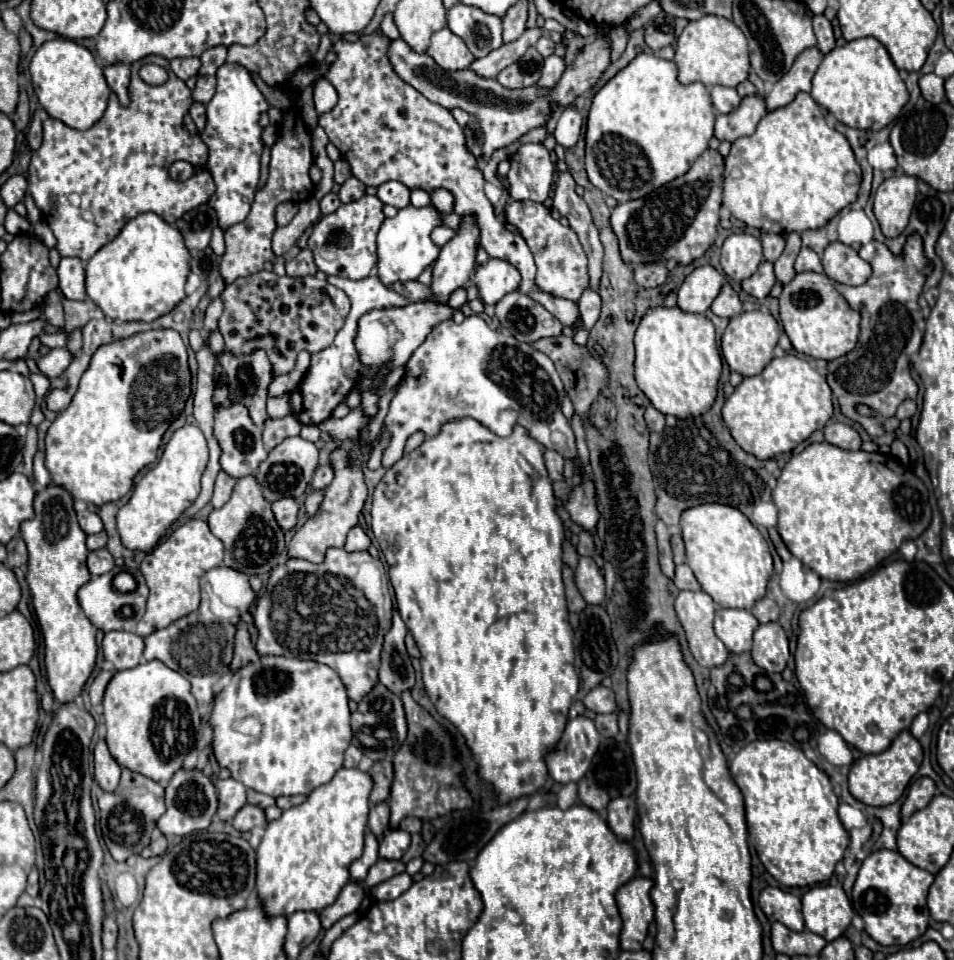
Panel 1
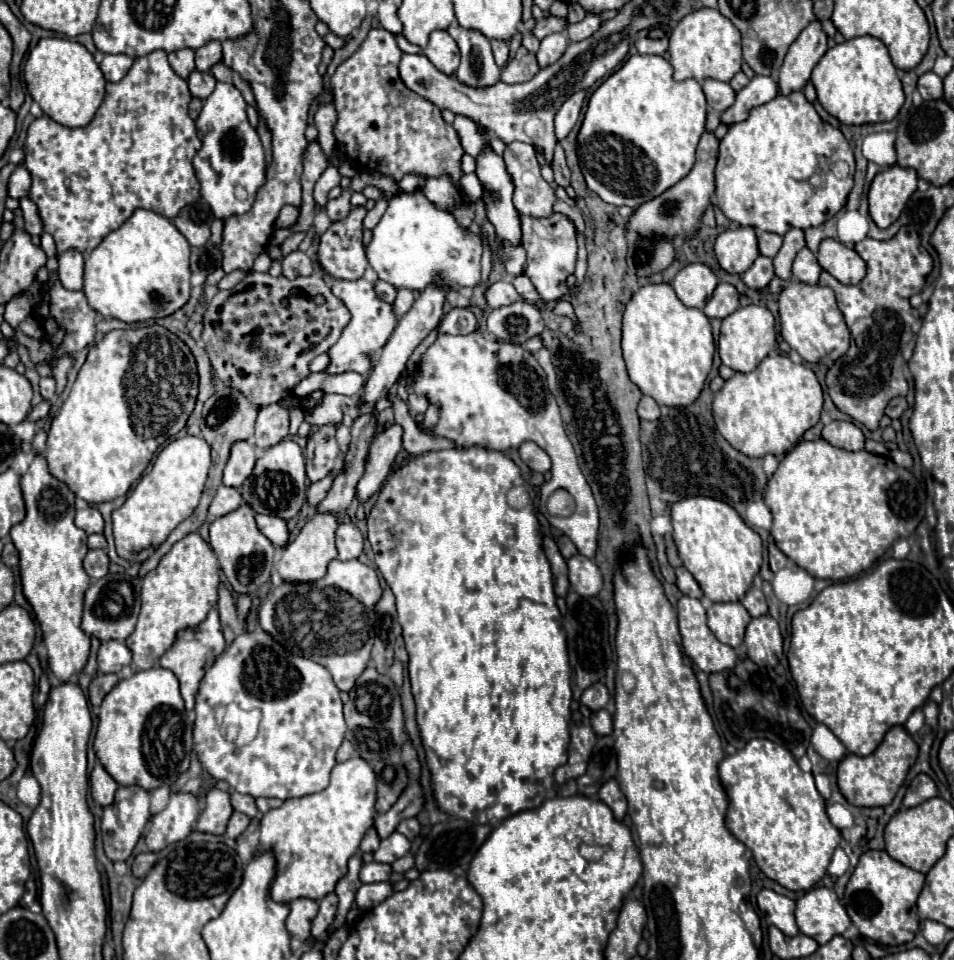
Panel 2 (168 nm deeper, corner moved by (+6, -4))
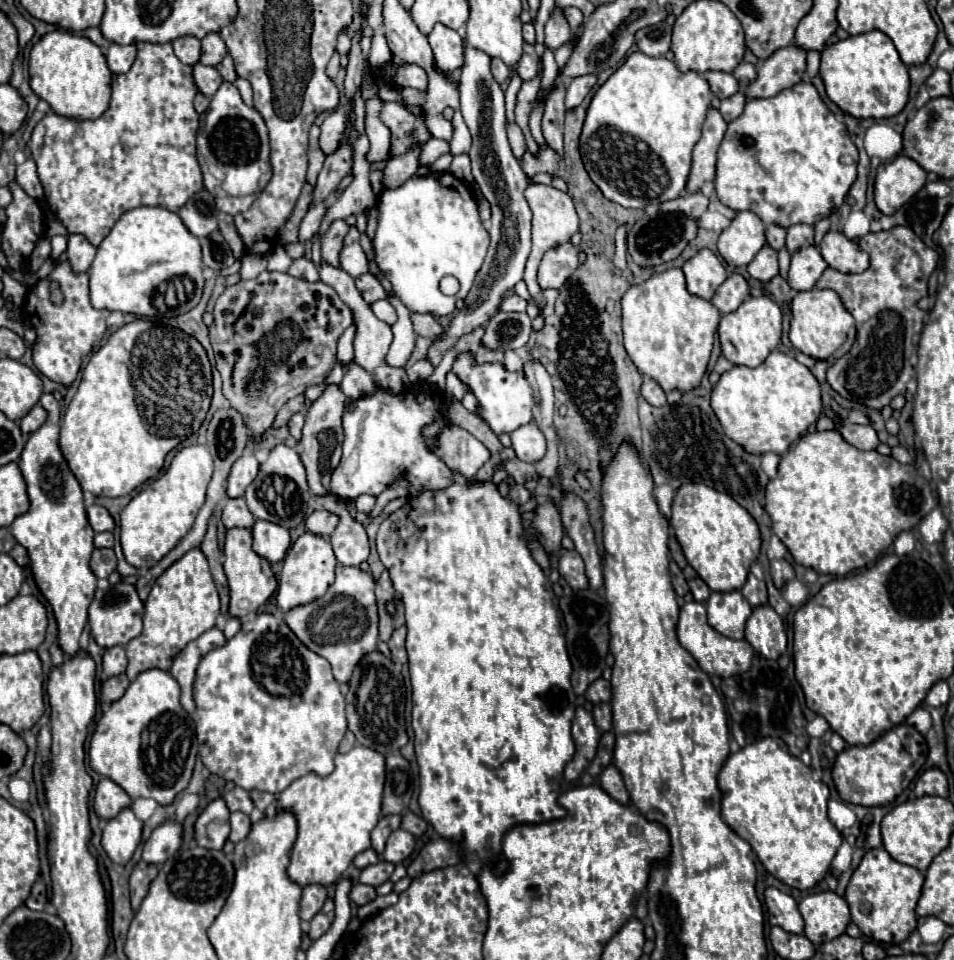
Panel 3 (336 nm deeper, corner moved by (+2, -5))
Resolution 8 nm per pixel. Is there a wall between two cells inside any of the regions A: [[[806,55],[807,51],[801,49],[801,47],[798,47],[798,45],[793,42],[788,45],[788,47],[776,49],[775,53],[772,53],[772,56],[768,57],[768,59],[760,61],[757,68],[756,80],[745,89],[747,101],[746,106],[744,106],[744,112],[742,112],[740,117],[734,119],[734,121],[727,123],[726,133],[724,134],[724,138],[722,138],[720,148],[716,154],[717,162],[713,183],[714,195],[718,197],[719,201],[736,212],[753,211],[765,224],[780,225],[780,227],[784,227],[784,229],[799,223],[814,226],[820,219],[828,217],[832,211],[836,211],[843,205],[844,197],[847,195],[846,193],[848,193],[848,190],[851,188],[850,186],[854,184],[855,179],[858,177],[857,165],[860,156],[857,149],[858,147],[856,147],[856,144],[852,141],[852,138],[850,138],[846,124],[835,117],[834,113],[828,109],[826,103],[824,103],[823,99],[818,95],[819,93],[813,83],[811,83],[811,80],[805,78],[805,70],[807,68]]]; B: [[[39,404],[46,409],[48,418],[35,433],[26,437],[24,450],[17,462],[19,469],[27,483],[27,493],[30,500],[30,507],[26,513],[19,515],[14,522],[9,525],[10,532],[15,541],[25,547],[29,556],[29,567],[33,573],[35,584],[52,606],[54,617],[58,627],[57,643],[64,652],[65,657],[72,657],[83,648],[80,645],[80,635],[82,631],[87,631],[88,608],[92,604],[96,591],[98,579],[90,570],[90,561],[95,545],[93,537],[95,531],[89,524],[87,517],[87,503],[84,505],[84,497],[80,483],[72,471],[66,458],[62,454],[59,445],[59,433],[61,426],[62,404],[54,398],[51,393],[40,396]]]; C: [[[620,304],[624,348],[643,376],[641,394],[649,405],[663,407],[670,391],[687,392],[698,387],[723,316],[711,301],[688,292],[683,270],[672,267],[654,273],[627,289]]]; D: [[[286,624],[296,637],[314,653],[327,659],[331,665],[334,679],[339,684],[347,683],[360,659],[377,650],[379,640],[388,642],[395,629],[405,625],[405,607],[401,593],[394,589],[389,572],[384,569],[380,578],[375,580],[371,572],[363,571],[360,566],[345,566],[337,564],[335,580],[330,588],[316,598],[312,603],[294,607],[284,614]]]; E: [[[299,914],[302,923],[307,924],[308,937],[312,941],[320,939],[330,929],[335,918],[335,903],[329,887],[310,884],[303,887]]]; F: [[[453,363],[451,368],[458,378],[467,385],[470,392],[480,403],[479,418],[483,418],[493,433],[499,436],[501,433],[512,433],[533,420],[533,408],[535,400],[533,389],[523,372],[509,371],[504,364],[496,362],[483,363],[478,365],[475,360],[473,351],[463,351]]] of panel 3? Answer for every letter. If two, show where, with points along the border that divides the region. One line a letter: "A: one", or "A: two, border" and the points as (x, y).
A: two, border (804, 79), (791, 86), (782, 88), (772, 96), (747, 98)
B: one
C: two, border (643, 376), (650, 376), (666, 394)
D: two, border (375, 580), (374, 598), (378, 613), (379, 639)
E: two, border (331, 896), (325, 900), (323, 905), (307, 923)
F: one

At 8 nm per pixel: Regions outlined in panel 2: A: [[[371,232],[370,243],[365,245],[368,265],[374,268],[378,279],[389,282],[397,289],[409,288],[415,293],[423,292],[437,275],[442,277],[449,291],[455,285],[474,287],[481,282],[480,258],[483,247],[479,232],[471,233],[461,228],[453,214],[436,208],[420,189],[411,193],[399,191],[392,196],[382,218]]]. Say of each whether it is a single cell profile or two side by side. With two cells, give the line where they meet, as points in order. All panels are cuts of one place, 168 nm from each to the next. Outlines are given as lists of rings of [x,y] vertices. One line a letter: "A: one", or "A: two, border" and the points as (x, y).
A: one

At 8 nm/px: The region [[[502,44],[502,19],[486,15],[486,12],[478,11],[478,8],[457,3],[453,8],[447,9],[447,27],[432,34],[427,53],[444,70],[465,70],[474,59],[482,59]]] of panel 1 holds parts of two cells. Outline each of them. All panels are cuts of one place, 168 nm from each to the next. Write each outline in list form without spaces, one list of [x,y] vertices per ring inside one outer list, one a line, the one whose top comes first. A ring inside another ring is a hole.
[[[462,3],[447,9],[447,28],[464,40],[475,59],[482,59],[503,44],[502,19]]]
[[[447,27],[432,34],[427,53],[440,68],[449,71],[465,70],[475,59],[464,40]]]

